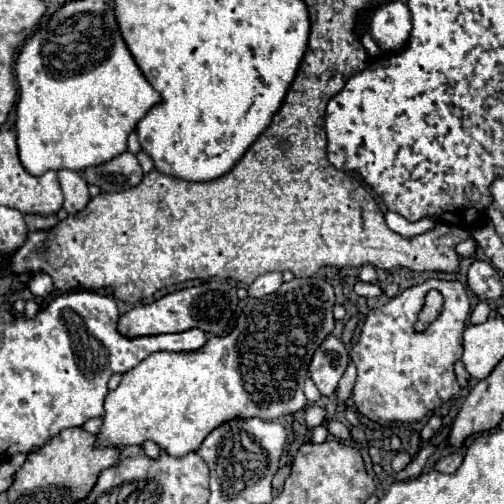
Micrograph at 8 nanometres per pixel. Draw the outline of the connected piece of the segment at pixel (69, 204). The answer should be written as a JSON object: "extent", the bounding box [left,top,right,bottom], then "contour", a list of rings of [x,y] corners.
{"extent":[58,170,90,214],"contour":[[[58,170],[58,182],[64,192],[64,210],[68,214],[80,212],[90,200],[88,182],[82,178],[80,172],[74,170]]]}

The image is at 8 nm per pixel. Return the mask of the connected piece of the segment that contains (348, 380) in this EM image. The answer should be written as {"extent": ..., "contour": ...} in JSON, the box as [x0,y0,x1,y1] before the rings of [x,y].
{"extent":[338,362,356,404],"contour":[[[350,362],[346,374],[342,376],[342,380],[340,380],[340,384],[338,384],[338,404],[344,404],[344,402],[350,398],[352,388],[354,388],[354,380],[356,380],[356,368],[354,368],[354,364]]]}

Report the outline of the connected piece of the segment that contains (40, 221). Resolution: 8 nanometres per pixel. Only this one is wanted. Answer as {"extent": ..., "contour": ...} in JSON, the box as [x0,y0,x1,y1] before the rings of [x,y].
{"extent":[24,214,58,230],"contour":[[[26,214],[24,216],[26,224],[28,224],[28,230],[48,230],[52,226],[58,224],[58,218],[54,214],[50,216],[38,216],[38,214]]]}

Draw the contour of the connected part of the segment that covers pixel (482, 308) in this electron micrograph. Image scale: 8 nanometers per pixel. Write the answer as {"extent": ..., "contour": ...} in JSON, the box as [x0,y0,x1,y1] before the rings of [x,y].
{"extent":[468,302,490,326],"contour":[[[478,302],[478,306],[472,310],[470,314],[470,320],[468,324],[470,326],[476,326],[476,324],[484,324],[484,320],[488,320],[488,314],[490,314],[490,306],[486,302]]]}

